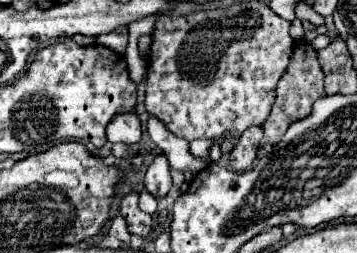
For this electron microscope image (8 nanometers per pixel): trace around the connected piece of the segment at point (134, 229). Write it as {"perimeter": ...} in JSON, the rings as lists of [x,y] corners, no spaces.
{"perimeter":[[[130,192],[122,198],[120,204],[120,212],[128,224],[128,232],[130,234],[140,234],[140,236],[148,236],[152,232],[152,216],[142,212],[138,206],[138,192]]]}

